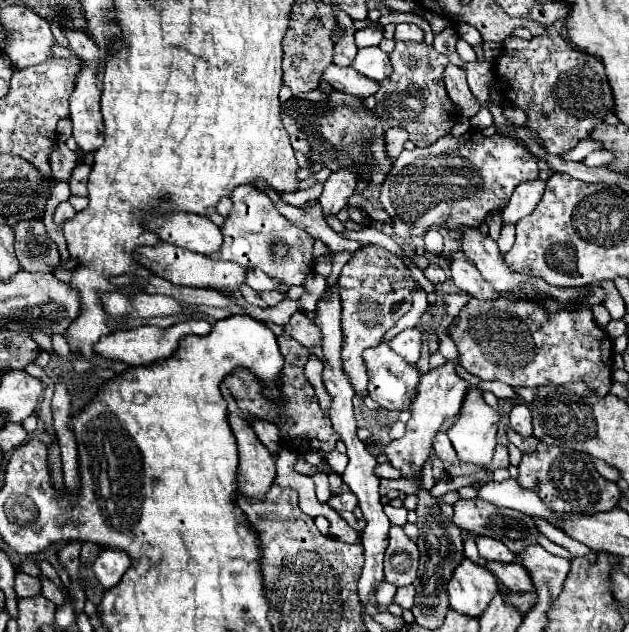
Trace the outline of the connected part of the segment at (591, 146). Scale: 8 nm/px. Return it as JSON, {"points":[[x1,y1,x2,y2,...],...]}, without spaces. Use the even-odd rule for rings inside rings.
{"points":[[589,139,581,140,575,148,567,153,561,155,561,158,566,161,582,161,589,155,590,152,595,150,601,150,603,144,599,141,591,141]]}

